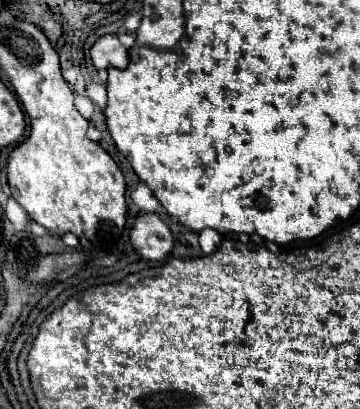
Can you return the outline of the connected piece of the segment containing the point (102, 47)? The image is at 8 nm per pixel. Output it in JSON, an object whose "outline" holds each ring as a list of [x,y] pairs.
{"outline":[[[105,34],[97,38],[97,42],[93,44],[91,60],[97,70],[111,68],[111,66],[123,70],[129,64],[129,54],[127,54],[127,48],[117,40],[117,36]]]}

